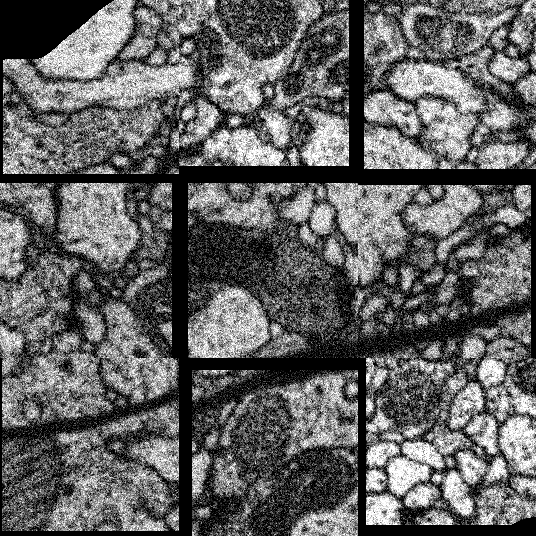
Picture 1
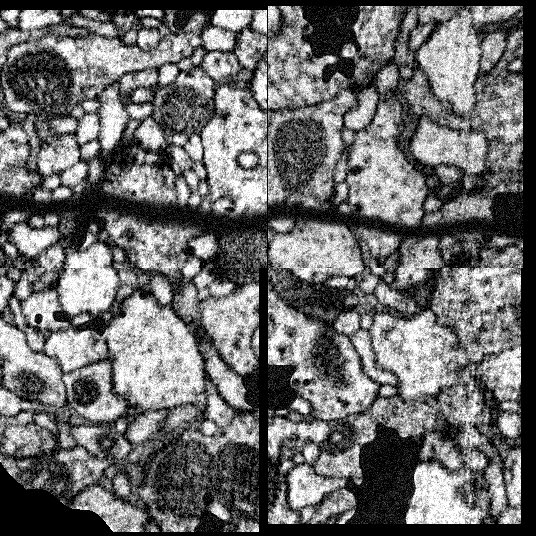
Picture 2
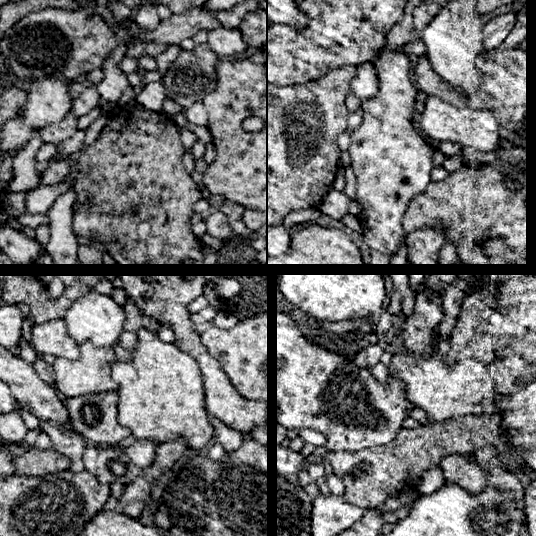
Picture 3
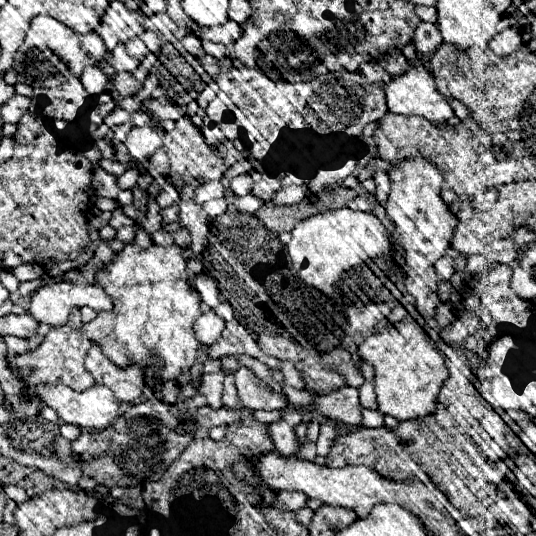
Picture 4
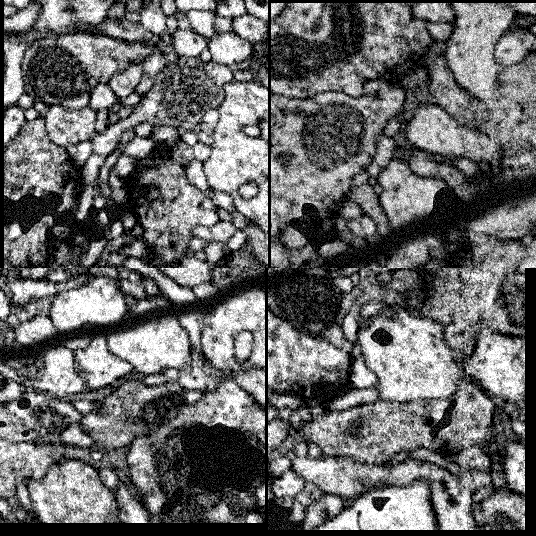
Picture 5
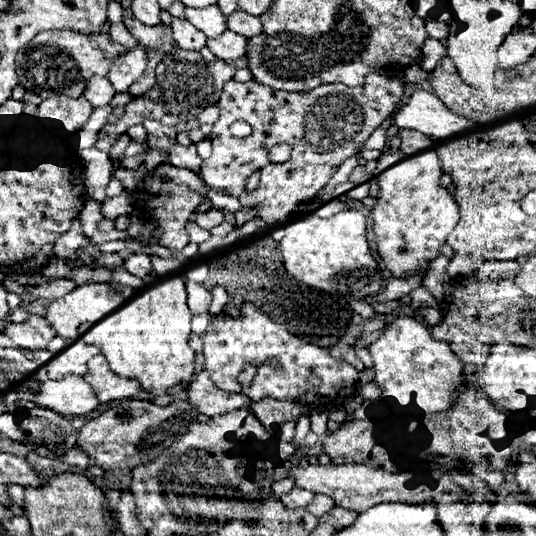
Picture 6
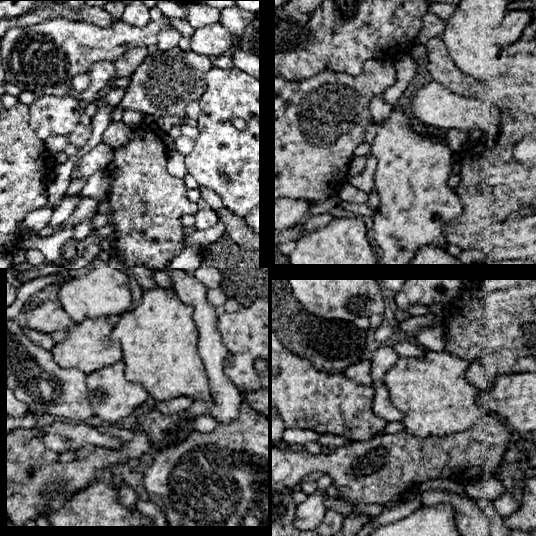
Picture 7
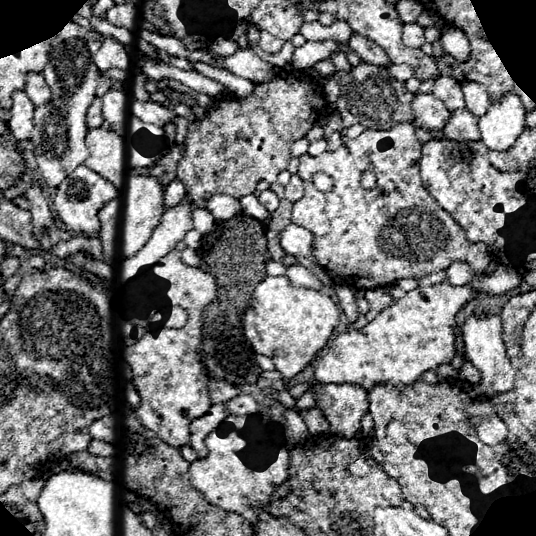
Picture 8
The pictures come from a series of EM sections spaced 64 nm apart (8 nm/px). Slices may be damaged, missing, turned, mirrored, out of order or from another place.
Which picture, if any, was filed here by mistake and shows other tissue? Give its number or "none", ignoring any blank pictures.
none

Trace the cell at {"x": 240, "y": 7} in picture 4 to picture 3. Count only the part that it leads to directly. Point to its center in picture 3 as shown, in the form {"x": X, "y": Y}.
{"x": 259, "y": 26}

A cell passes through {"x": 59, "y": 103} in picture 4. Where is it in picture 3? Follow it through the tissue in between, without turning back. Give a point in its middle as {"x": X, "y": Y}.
{"x": 50, "y": 134}

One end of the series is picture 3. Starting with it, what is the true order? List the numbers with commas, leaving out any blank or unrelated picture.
3, 2, 8, 7, 5, 6, 1, 4

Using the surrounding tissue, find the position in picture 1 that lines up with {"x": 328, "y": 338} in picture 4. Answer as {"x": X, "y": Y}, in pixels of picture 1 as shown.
{"x": 203, "y": 240}

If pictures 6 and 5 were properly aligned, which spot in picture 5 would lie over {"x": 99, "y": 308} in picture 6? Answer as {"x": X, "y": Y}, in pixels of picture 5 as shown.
{"x": 97, "y": 305}

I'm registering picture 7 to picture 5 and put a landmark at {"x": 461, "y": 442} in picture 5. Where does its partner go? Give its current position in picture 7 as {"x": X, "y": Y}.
{"x": 480, "y": 473}

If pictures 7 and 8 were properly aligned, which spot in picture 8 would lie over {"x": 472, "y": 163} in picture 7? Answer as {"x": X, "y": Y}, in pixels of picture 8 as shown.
{"x": 451, "y": 385}

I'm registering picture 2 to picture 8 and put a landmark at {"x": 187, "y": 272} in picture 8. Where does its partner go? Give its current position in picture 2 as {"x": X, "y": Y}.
{"x": 233, "y": 301}

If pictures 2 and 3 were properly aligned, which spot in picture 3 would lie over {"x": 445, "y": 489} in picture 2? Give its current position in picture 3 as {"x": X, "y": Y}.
{"x": 467, "y": 519}

